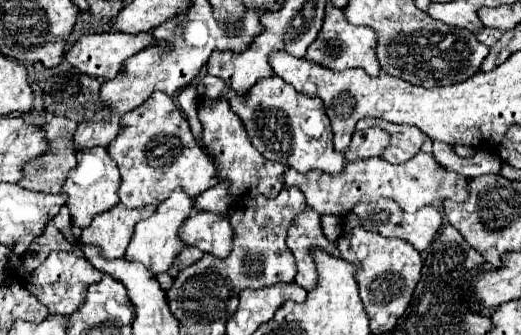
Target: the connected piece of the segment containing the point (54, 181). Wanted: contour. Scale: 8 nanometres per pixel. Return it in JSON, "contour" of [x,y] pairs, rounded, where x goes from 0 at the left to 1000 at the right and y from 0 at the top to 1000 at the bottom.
{"contour":[[[100,349],[100,361],[84,379],[96,439],[84,463],[46,499],[46,540],[38,540],[42,558],[61,570],[115,576],[131,510],[146,493],[146,445],[138,427],[142,379],[146,367],[134,355]]]}

